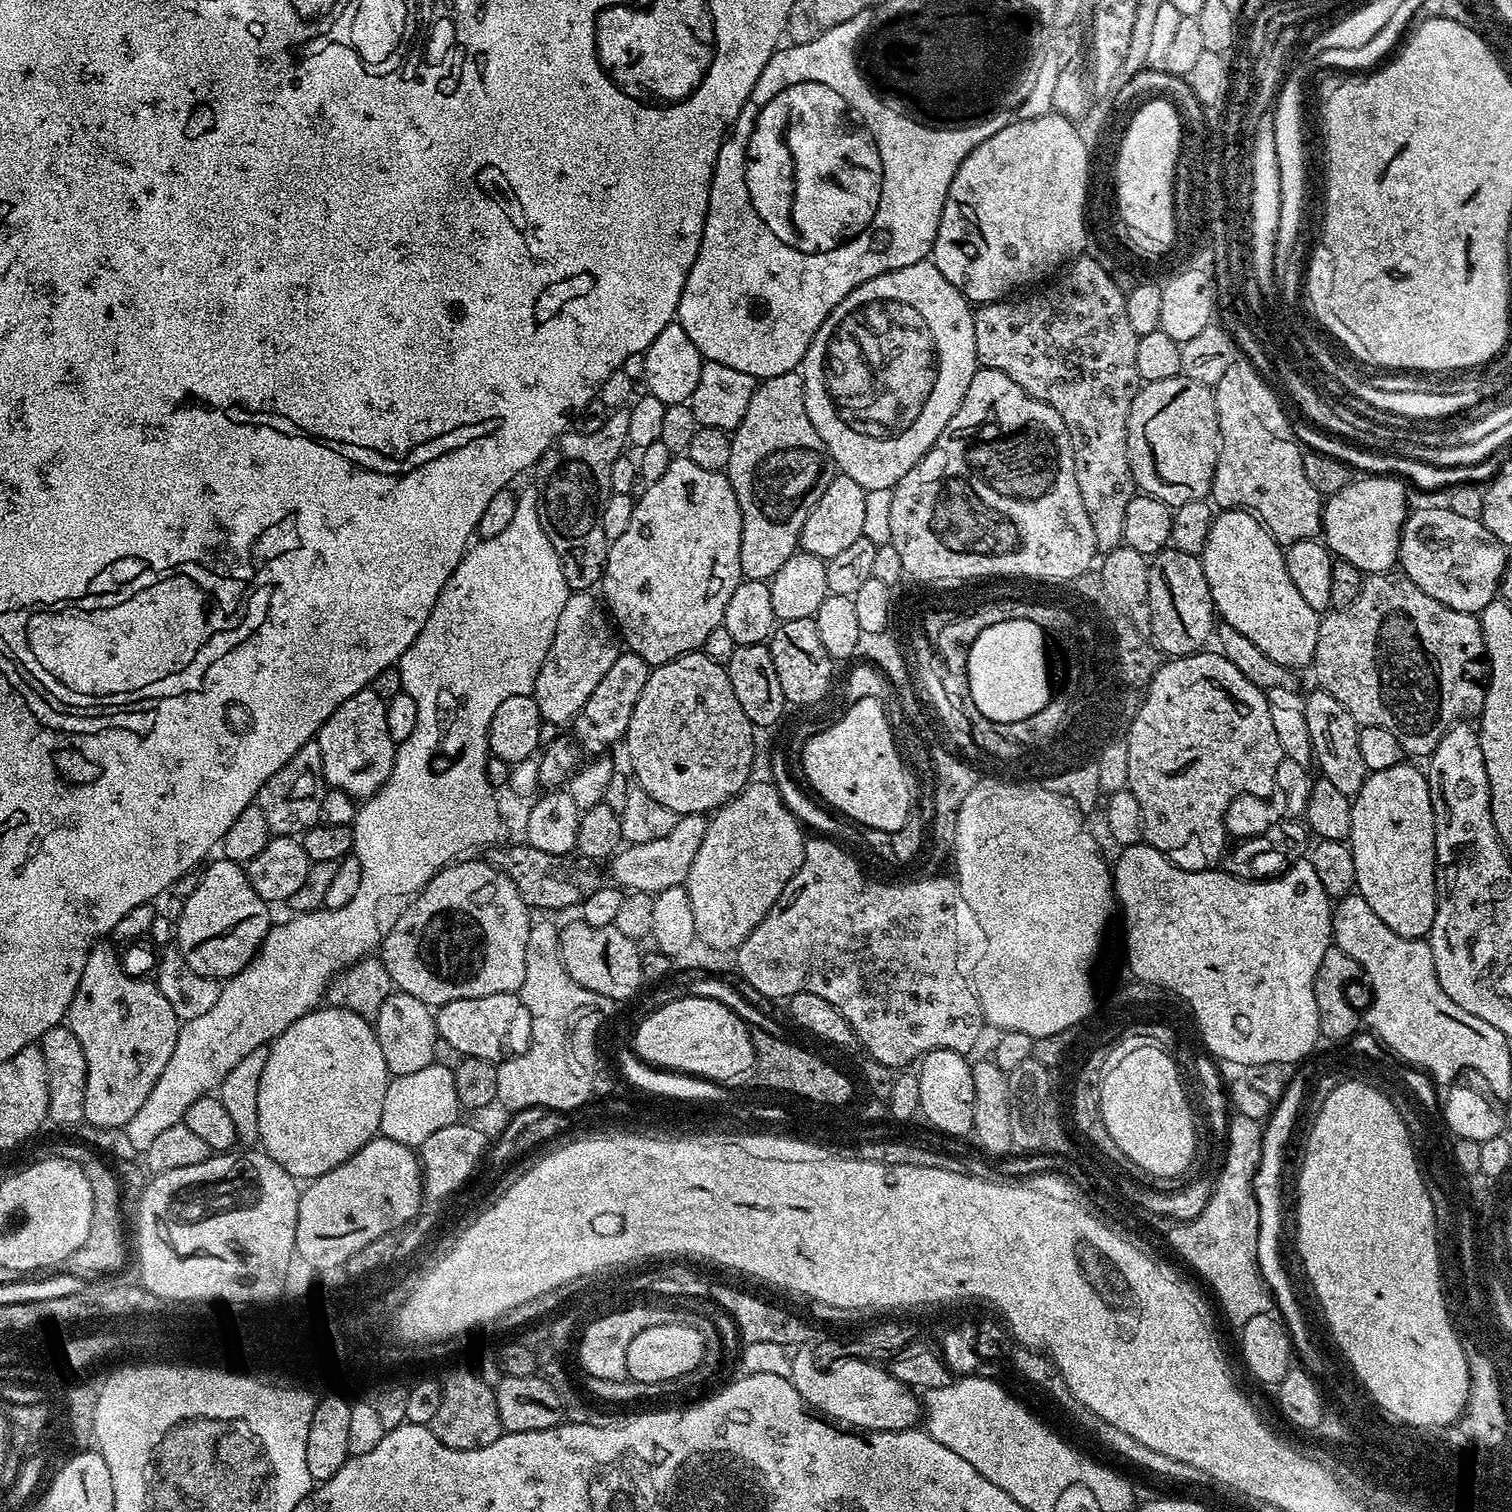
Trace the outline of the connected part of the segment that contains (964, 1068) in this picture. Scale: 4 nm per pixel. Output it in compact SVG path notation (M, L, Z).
M934 1050L919 1061L918 1094L921 1117L925 1116L934 1127L948 1136L968 1136L974 1126L974 1078L972 1064L954 1050Z

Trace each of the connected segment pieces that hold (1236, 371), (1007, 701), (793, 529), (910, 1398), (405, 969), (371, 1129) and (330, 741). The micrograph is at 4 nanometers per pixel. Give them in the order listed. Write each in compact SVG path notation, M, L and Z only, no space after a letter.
M1247 358L1230 362L1226 374L1214 385L1220 457L1216 460L1210 500L1220 510L1243 508L1253 513L1277 542L1287 546L1321 535L1324 504L1320 492L1306 479L1302 444L1271 387Z
M1028 620L998 622L982 630L966 653L968 659L968 692L972 695L972 704L993 725L1018 722L1029 718L1028 712L1036 712L1039 704L1044 704L1044 662L1038 655L1038 634L1030 630Z
M794 371L761 379L746 418L731 438L726 475L742 514L740 575L768 582L782 570L786 558L797 552L802 522L834 475L830 450L806 414L803 375Z
M803 1346L798 1358L792 1361L790 1379L809 1408L856 1430L897 1434L907 1428L916 1428L922 1416L922 1404L917 1393L898 1382L890 1372L876 1372L876 1368L868 1368L865 1364L844 1364L844 1368L836 1368L836 1372L821 1374L814 1371L812 1360L808 1360L808 1346Z
M460 858L440 869L425 888L407 901L404 913L386 932L378 958L386 966L399 991L418 998L429 1006L486 998L490 994L519 993L526 978L526 938L530 927L528 903L518 894L512 880L487 859Z
M317 1006L311 1012L307 1012L302 1018L294 1021L287 1030L272 1041L266 1066L262 1069L262 1082L258 1082L258 1130L260 1131L259 1143L263 1151L278 1166L282 1166L297 1181L311 1182L316 1177L334 1170L342 1162L346 1162L366 1142L370 1142L380 1131L380 1119L382 1118L382 1098L386 1098L386 1086L390 1079L390 1073L386 1066L386 1058L382 1058L382 1046L378 1046L376 1029L369 1021L362 1019L345 1008L333 1008L331 1006Z
M371 687L346 698L346 702L330 714L328 721L320 728L318 743L325 785L329 789L345 792L357 802L367 800L384 785L394 766L398 747L386 727L386 701L378 698Z

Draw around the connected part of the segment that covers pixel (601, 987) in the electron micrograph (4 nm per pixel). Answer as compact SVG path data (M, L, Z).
M573 918L560 928L560 957L562 966L578 986L610 998L613 1002L628 1000L640 984L645 983L640 965L642 955L637 941L626 938L614 925L590 926L585 920Z

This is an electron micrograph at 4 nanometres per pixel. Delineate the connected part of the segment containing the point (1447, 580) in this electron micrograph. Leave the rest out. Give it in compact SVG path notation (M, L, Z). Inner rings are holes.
M1412 510L1400 531L1400 551L1398 564L1404 575L1430 594L1430 598L1438 598L1446 606L1459 612L1479 614L1486 605L1497 599L1500 591L1500 580L1504 576L1504 568L1510 563L1509 549L1480 520L1462 518L1450 510Z

